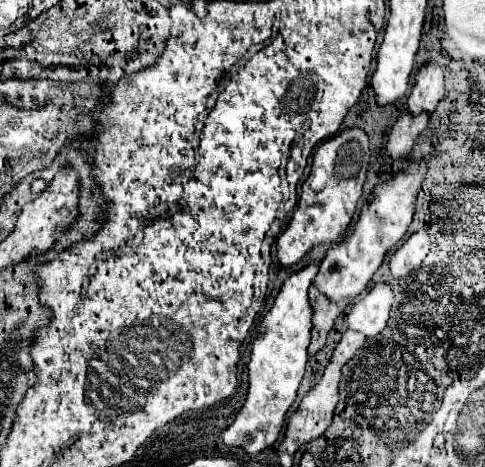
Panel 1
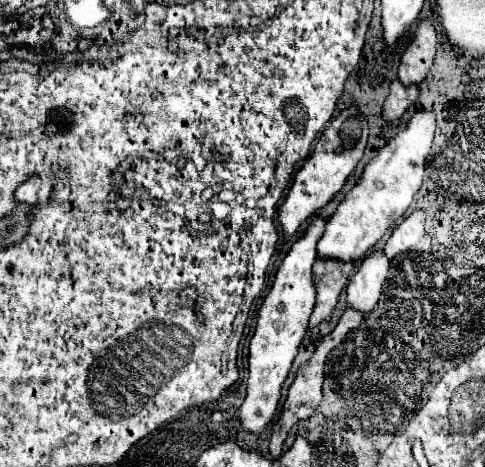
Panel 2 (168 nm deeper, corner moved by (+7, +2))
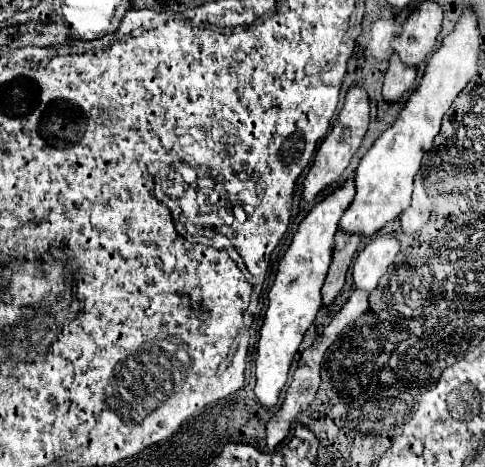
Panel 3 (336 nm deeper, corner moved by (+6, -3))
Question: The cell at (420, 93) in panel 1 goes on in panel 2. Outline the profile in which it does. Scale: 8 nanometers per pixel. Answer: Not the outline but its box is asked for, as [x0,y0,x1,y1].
[398,19,438,85]

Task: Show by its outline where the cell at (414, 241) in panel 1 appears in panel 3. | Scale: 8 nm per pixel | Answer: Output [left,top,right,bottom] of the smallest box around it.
[399,172,431,232]

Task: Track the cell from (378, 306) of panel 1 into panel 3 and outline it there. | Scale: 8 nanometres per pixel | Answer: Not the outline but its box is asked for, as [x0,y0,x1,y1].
[353,232,399,292]

